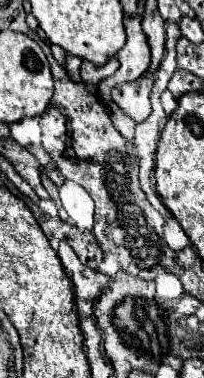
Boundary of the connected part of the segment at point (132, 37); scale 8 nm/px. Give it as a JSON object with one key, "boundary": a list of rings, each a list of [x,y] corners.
{"boundary":[[[140,16],[124,18],[124,28],[126,28],[126,44],[116,54],[120,68],[110,78],[102,80],[96,86],[98,96],[106,104],[112,104],[112,90],[116,86],[138,80],[150,66],[150,48],[146,46],[146,36],[142,34]]]}

